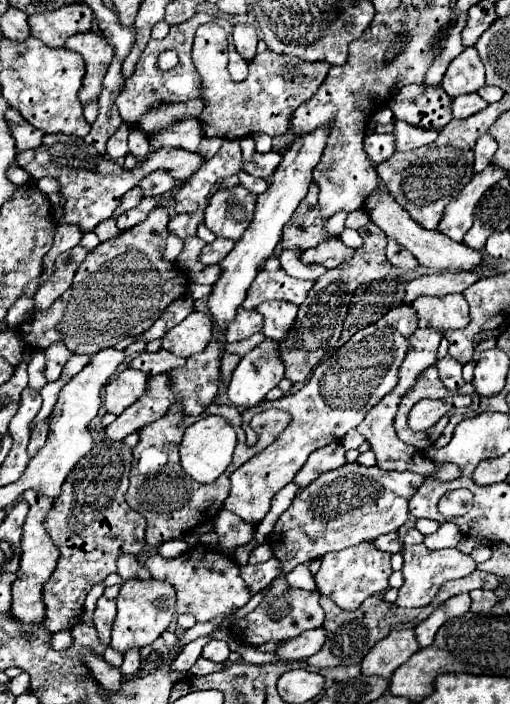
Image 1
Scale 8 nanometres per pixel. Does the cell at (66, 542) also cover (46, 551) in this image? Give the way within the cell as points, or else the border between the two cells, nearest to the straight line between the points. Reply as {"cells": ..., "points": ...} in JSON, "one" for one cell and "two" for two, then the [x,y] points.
{"cells":"two","points":[[47,606],[44,601],[44,585],[52,576],[59,559],[59,549],[52,543],[44,527],[46,515],[53,507],[54,500]]}

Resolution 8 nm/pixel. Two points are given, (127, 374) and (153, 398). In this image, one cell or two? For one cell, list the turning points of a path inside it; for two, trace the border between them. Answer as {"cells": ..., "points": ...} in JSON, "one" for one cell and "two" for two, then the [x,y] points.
{"cells":"two","points":[[117,416],[124,409],[132,405],[134,401],[139,401],[140,397],[144,396],[146,389],[148,389],[149,377]]}

